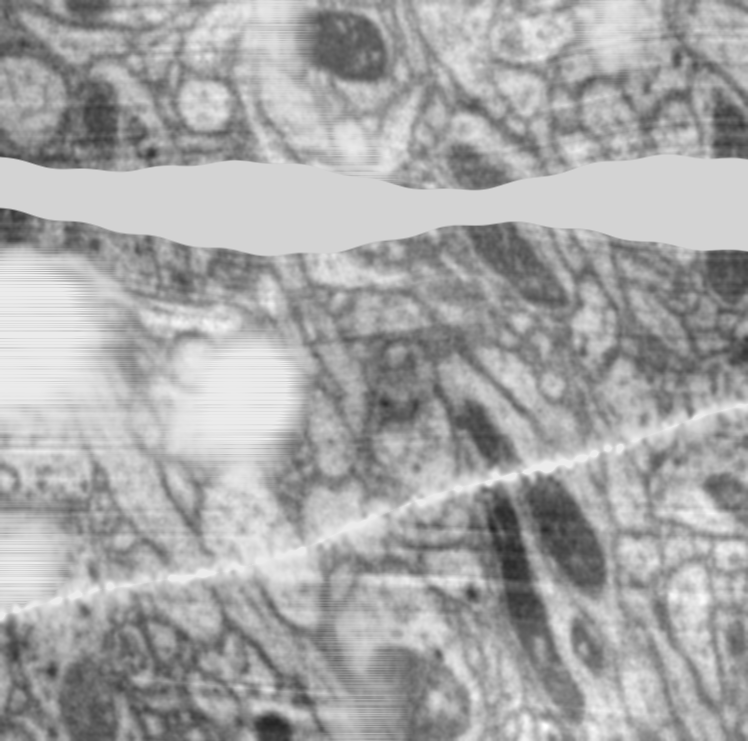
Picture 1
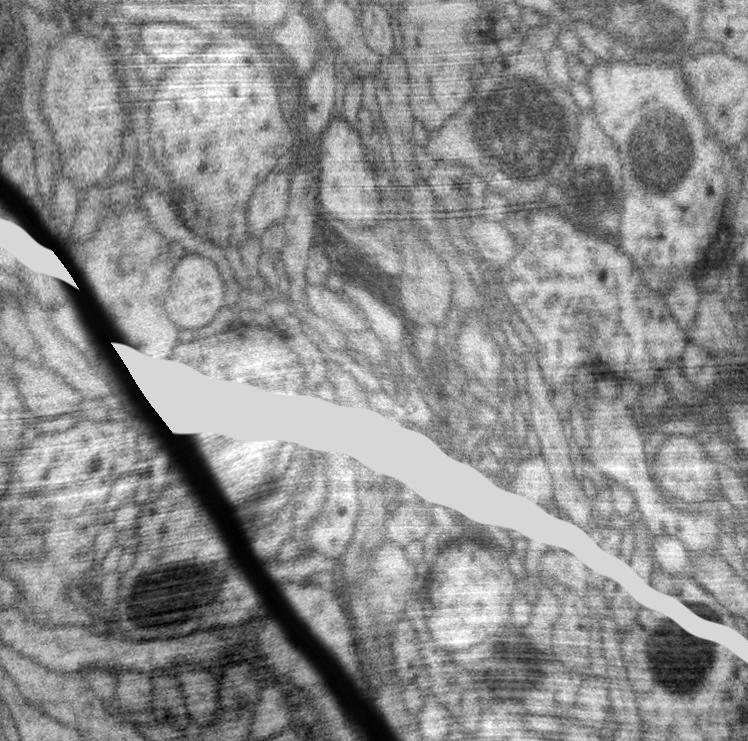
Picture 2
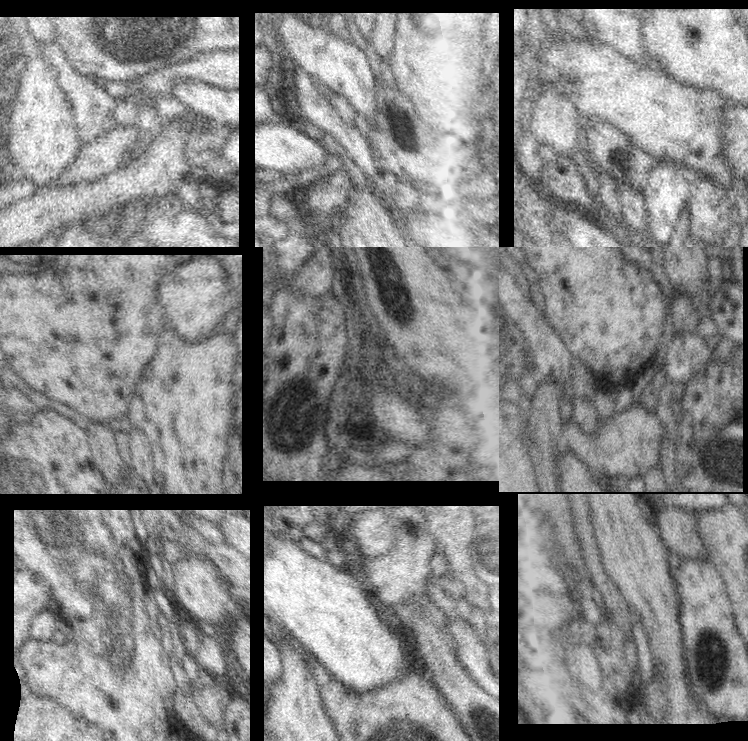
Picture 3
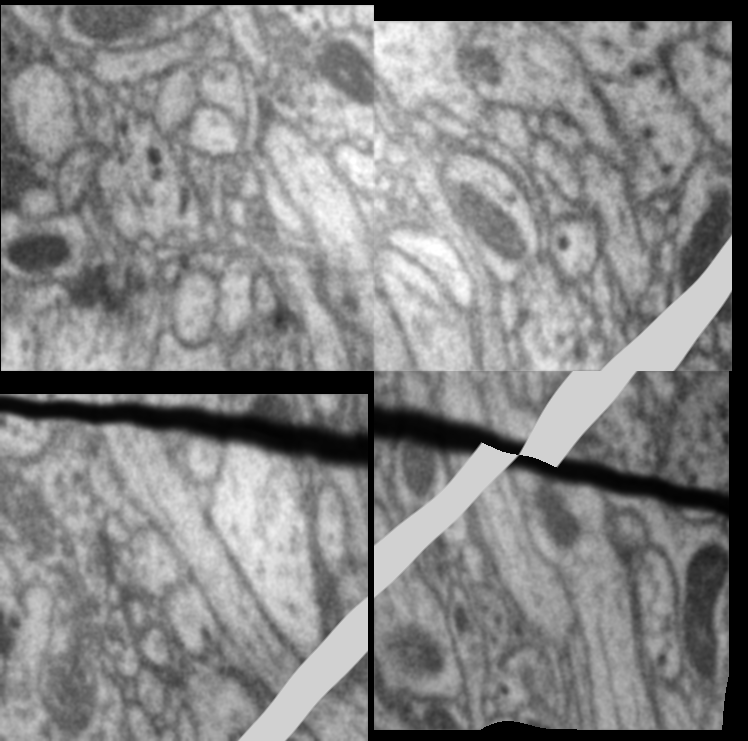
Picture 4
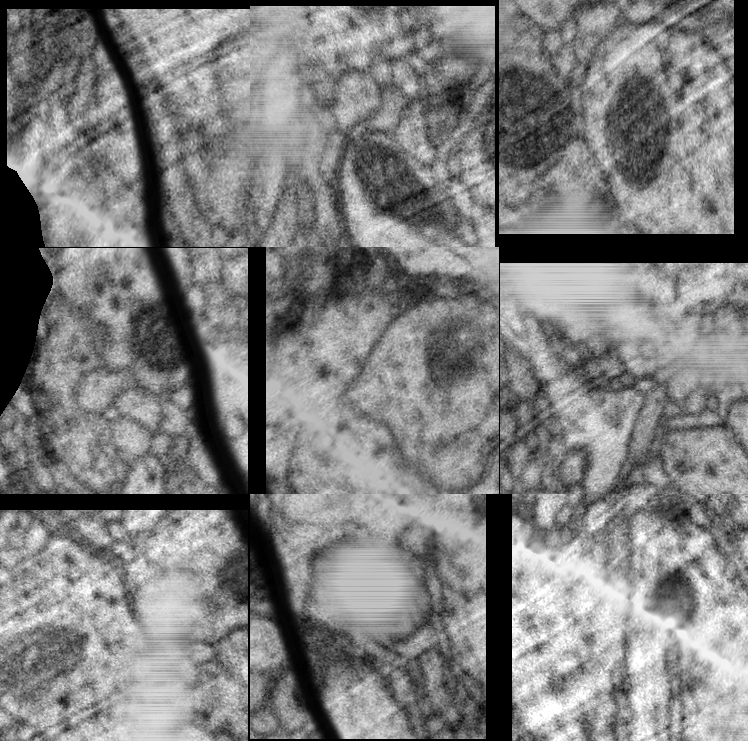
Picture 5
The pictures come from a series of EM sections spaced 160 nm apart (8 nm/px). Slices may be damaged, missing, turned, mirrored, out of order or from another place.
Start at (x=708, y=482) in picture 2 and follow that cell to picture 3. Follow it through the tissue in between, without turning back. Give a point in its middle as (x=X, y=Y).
(x=630, y=442)

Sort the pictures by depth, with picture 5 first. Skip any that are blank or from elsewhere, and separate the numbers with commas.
5, 2, 3, 4, 1

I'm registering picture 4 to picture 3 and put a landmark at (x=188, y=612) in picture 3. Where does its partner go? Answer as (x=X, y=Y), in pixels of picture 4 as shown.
(x=146, y=602)

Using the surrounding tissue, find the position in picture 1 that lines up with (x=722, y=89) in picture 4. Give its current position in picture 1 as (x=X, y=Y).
(x=711, y=19)

